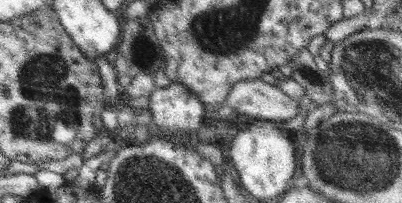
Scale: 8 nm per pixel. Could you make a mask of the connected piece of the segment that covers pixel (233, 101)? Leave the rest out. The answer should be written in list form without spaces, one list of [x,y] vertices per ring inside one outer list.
[[[262,79],[234,84],[225,104],[238,114],[279,124],[297,117],[301,110],[299,99],[286,95],[277,85]]]

